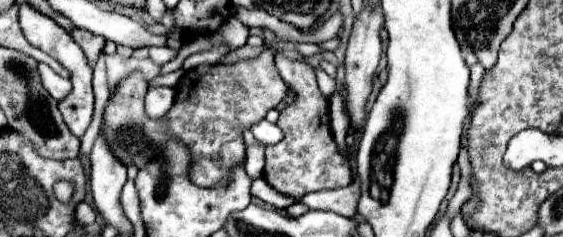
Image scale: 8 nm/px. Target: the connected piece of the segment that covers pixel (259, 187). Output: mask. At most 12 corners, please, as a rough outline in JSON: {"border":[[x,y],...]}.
{"border":[[264,178],[252,182],[252,196],[276,206],[292,206],[292,198],[276,192]]}

